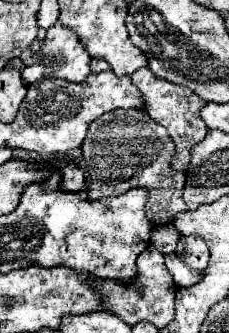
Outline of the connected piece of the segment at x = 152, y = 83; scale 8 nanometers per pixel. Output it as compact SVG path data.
M140 68L132 74L132 82L134 86L142 92L142 98L144 98L144 110L146 114L156 120L158 124L162 124L174 144L176 144L176 154L174 154L174 160L170 162L172 164L172 170L188 170L188 164L190 164L190 158L192 158L192 148L204 140L204 136L208 134L208 128L204 126L204 120L200 118L200 110L204 106L202 98L196 96L192 90L184 88L184 86L176 86L168 80L162 80L158 76L152 74L150 68Z

